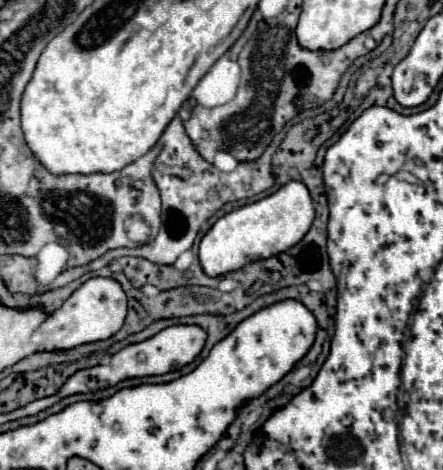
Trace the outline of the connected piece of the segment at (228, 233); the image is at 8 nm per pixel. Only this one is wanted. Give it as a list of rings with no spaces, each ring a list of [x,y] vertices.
[[[293,180],[253,204],[231,210],[221,216],[199,242],[199,262],[207,276],[221,276],[239,270],[249,262],[275,256],[297,244],[309,230],[315,208],[305,184]]]

